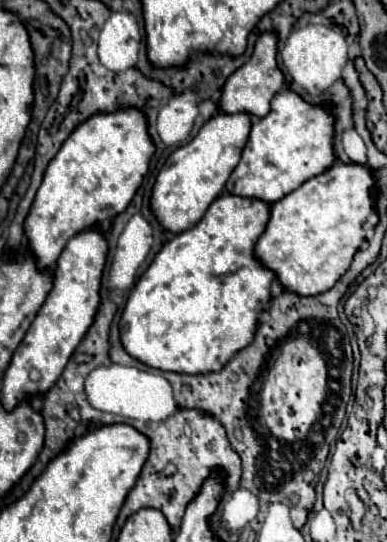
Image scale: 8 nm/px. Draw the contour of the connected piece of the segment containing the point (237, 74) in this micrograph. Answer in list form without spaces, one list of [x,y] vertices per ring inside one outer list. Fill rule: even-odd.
[[[262,33],[254,45],[254,55],[246,65],[242,65],[238,71],[234,71],[228,81],[222,87],[222,95],[218,101],[218,107],[222,113],[248,113],[256,117],[264,117],[270,109],[270,99],[282,89],[284,77],[276,63],[276,35],[274,33]]]

